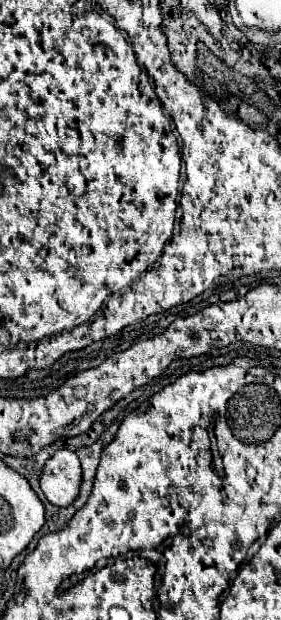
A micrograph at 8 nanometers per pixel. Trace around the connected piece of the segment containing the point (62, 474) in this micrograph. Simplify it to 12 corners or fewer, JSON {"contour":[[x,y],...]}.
{"contour":[[72,450],[44,466],[40,488],[66,508],[80,494],[82,468]]}

